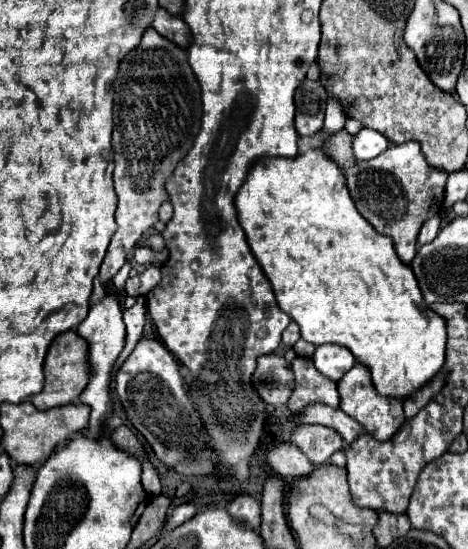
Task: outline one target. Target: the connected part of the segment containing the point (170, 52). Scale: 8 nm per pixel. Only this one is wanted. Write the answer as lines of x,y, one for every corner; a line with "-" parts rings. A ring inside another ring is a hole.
152,27
146,29
140,45
120,61
114,81
112,151
116,163
114,189
118,195
118,229
100,265
100,281
106,287
126,263
126,255
138,245
140,237
158,223
158,207
168,201
164,181
194,145
200,119
200,85
188,65
186,49
174,45

